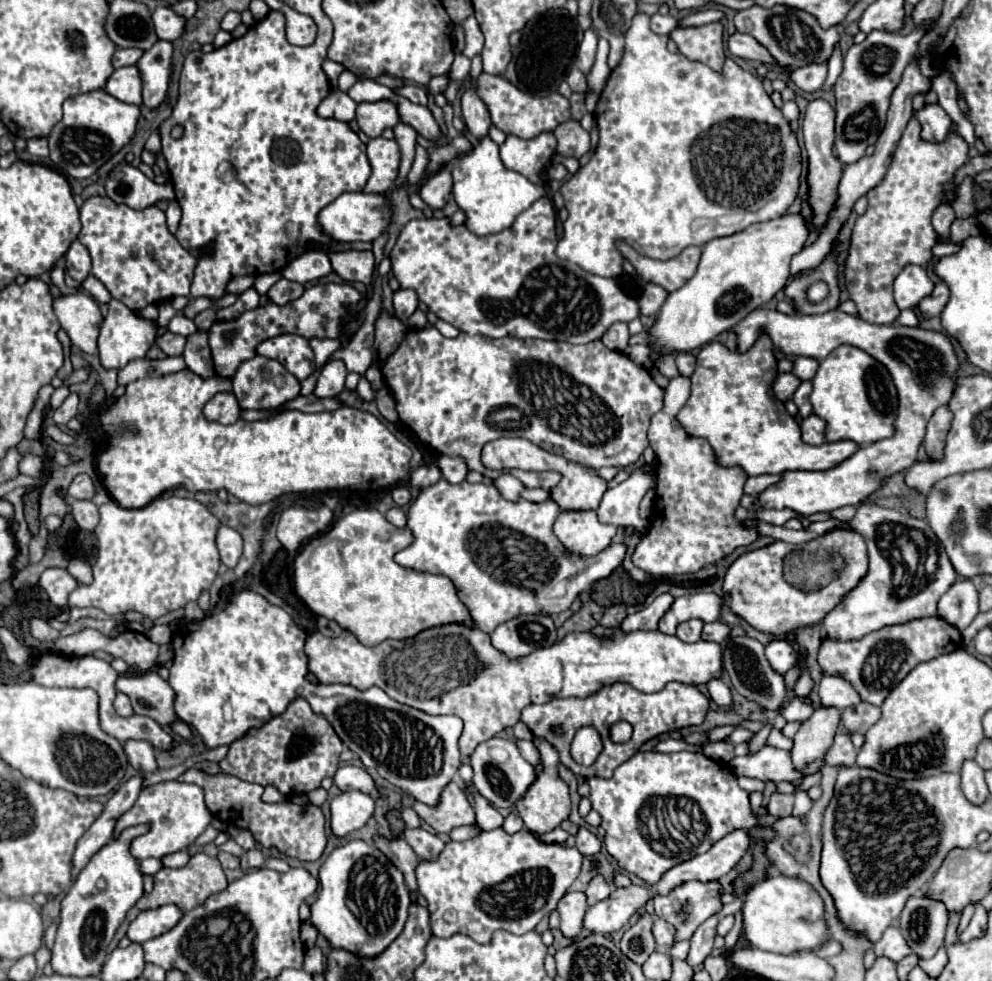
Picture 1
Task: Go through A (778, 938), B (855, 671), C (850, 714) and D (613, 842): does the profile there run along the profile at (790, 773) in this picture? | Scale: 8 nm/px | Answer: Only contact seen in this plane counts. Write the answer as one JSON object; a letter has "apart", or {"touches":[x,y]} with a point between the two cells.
{"A":"apart","B":"apart","C":"apart","D":{"touches":[732,770]}}

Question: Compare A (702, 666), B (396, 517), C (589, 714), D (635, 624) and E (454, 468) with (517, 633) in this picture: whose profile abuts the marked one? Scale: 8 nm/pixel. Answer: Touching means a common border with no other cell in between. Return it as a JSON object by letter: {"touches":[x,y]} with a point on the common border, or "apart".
{"A":{"touches":[518,656]},"B":"apart","C":"apart","D":"apart","E":"apart"}

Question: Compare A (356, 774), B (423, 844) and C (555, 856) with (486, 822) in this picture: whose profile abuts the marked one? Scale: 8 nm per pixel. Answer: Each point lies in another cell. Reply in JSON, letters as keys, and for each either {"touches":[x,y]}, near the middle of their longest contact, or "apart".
{"A":"apart","B":"apart","C":{"touches":[491,830]}}

